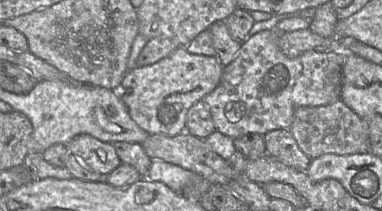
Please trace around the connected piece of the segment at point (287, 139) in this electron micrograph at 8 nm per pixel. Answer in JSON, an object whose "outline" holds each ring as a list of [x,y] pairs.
{"outline":[[[278,129],[264,135],[266,154],[298,171],[305,172],[311,159],[297,145],[289,129]]]}

